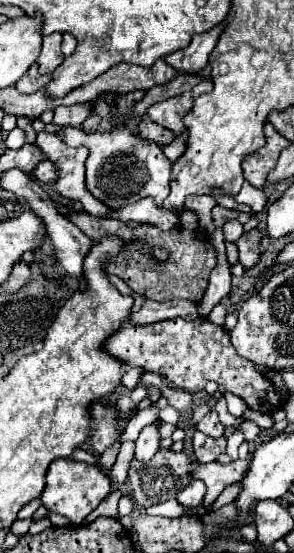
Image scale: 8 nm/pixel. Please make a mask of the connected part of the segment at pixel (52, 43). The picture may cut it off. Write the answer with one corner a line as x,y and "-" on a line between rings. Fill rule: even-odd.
55,32
55,34
49,34
49,36
43,36
43,50
41,50
41,56
37,60
39,64
39,72
47,74
47,72
53,72
61,60
63,60
63,54
61,54
61,34

